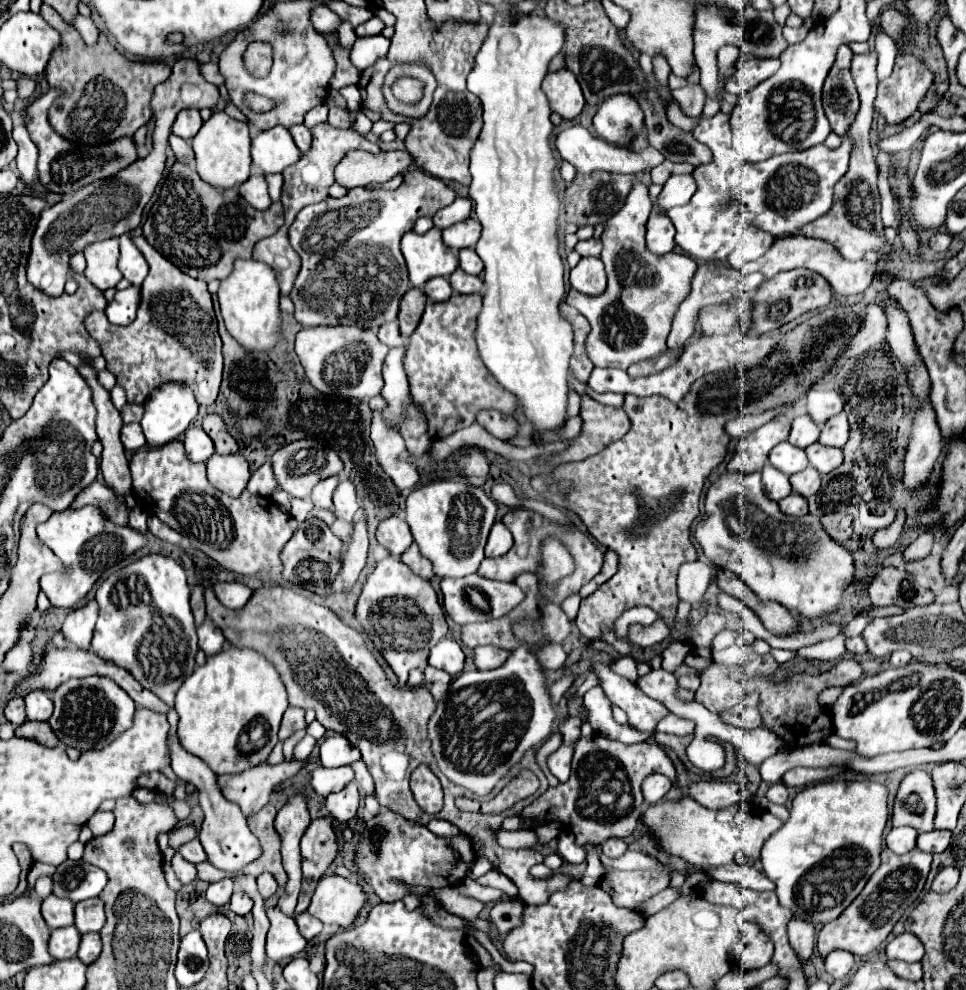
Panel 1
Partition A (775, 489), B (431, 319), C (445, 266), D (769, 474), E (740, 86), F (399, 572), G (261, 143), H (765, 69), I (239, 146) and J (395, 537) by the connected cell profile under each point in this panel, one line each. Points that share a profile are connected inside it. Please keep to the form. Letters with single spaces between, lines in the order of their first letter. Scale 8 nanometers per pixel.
A D
B
C
E H
F
G
I
J

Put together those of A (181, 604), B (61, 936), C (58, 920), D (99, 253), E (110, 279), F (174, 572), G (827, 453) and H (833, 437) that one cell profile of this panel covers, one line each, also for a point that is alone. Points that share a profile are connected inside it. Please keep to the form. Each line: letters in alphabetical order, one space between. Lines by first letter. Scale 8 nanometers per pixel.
A F
B
C
D E
G
H

